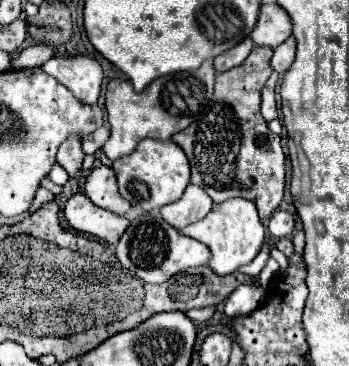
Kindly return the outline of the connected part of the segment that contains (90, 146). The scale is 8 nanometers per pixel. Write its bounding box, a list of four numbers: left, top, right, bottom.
[82,126,110,154]

